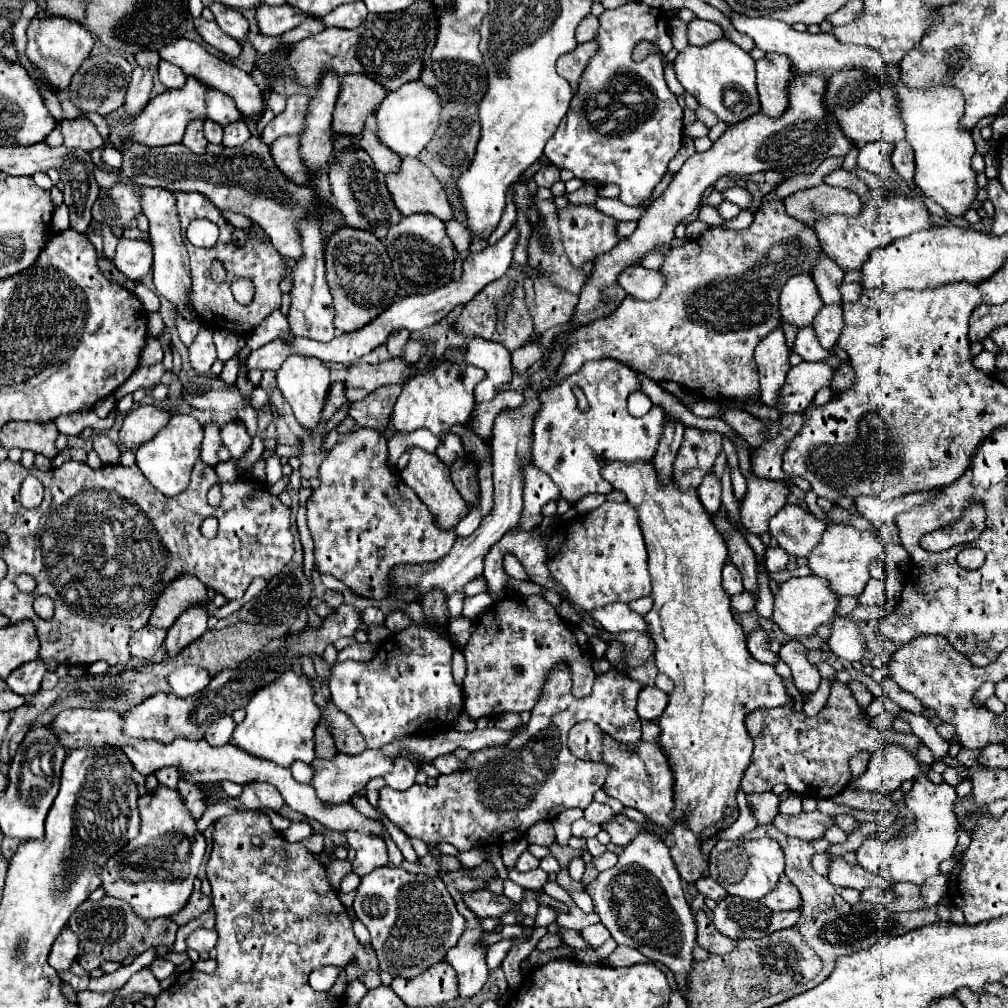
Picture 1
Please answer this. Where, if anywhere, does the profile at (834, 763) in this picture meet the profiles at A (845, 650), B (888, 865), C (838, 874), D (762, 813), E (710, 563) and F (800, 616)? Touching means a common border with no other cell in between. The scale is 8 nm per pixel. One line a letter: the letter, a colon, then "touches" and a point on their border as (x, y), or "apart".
A: apart
B: apart
C: apart
D: touches (759, 792)
E: touches (751, 736)
F: apart

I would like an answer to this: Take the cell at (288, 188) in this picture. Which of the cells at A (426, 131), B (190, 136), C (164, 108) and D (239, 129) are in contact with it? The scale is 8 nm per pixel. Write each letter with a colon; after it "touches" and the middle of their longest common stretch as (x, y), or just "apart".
A: apart
B: touches (191, 149)
C: touches (149, 146)
D: touches (237, 145)

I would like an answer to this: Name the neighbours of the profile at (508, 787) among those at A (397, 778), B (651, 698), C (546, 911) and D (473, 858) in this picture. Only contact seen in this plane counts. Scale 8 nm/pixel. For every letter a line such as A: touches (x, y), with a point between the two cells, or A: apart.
A: touches (398, 789)
B: touches (636, 704)
C: apart
D: touches (471, 848)

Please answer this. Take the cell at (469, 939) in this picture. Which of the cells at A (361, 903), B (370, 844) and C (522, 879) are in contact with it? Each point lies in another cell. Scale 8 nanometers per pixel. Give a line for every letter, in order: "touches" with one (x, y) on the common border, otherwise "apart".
A: touches (459, 913)
B: apart
C: apart

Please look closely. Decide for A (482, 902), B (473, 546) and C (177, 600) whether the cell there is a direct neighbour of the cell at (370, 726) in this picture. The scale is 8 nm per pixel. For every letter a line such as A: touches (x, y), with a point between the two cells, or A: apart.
A: apart
B: touches (434, 587)
C: apart

